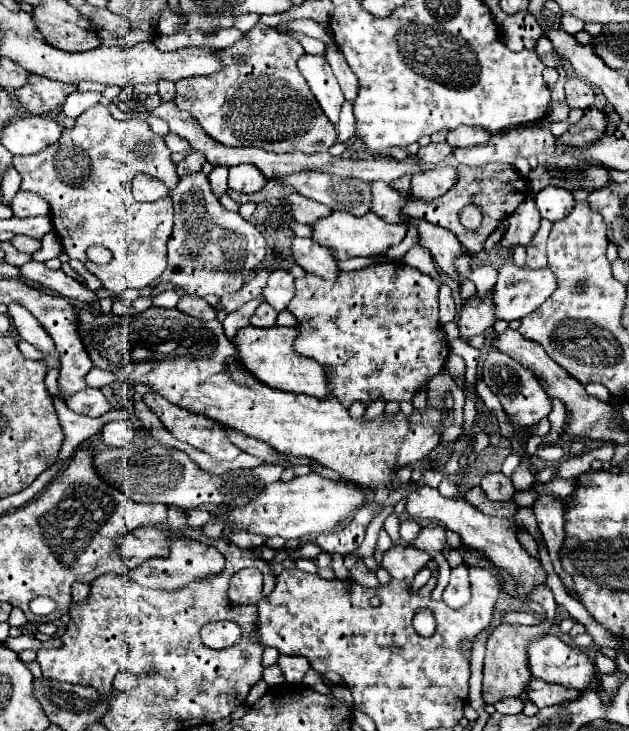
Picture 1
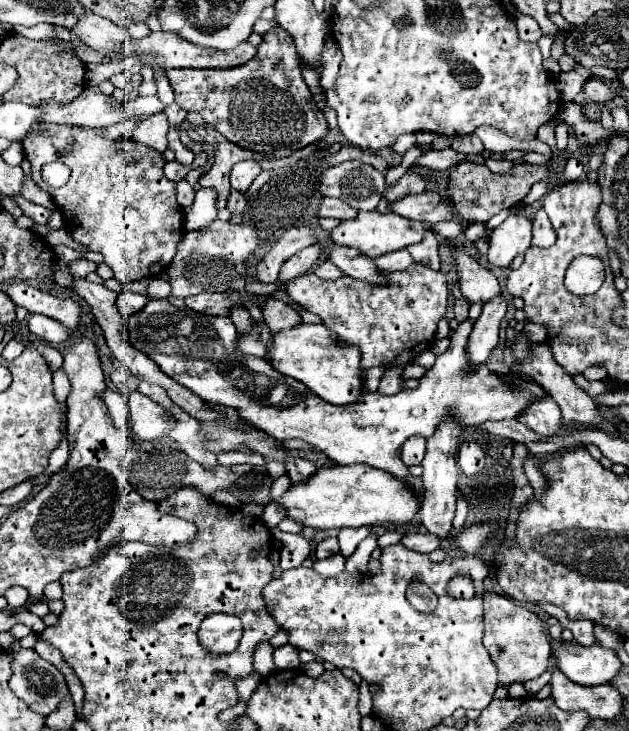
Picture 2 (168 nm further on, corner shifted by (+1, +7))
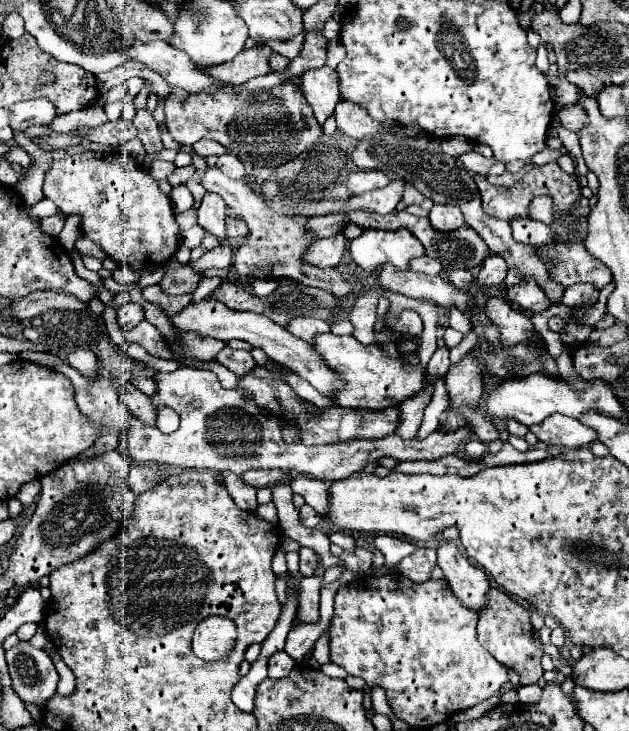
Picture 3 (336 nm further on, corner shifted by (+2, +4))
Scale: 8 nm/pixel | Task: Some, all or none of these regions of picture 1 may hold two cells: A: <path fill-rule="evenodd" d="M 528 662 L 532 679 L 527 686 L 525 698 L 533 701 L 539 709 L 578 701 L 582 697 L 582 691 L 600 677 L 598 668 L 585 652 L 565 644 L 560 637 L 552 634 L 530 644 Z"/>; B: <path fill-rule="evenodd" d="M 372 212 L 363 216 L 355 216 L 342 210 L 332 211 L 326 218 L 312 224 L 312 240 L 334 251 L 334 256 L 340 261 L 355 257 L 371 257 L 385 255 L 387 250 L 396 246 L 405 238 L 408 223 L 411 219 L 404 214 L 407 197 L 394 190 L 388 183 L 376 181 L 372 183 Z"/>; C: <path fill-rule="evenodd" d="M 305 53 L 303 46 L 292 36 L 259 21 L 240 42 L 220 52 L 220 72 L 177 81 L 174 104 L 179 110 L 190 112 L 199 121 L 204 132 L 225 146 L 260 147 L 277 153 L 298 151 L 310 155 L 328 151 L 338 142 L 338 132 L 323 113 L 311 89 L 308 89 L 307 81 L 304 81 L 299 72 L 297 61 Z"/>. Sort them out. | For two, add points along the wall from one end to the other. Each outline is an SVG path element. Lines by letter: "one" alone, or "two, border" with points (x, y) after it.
A: two, border (532, 678), (538, 677), (582, 690)
B: two, border (372, 212), (389, 222), (407, 224)
C: one

